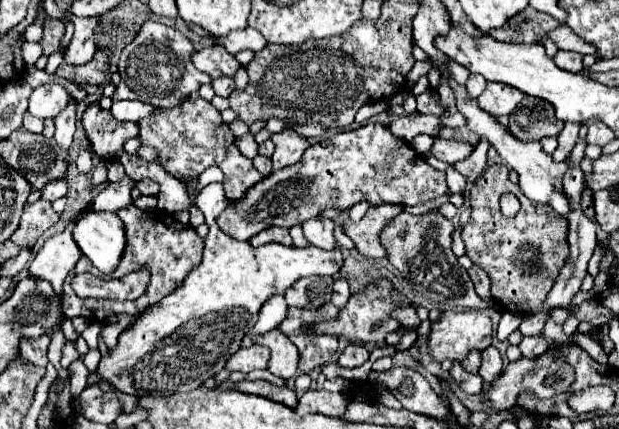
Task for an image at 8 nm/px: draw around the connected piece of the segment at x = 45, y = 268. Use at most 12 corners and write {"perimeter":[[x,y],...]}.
{"perimeter":[[71,235],[49,237],[29,267],[57,295],[81,251]]}

